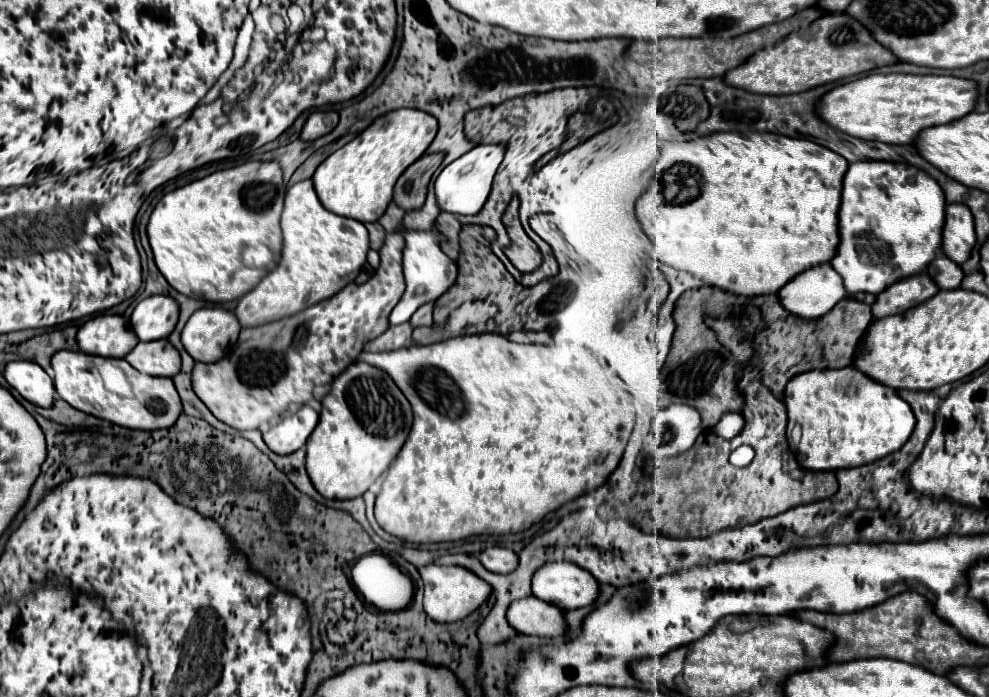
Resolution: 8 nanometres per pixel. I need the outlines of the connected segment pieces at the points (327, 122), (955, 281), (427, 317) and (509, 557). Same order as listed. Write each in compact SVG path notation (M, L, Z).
M314 111L304 123L302 129L302 139L304 141L314 141L326 133L330 133L338 123L338 113L336 111Z
M936 257L928 265L928 275L932 275L934 283L940 289L958 289L964 279L964 271L960 269L960 265L952 263L948 257Z
M434 301L432 303L424 303L410 319L412 327L418 327L418 325L432 325L432 309L434 309Z
M488 547L478 553L478 559L492 573L508 573L516 569L516 553L506 547Z

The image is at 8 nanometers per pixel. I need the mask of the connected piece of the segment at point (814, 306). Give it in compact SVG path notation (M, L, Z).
M824 263L786 283L778 291L778 297L794 315L816 319L826 315L838 301L852 295L846 291L842 277L832 269L832 265Z

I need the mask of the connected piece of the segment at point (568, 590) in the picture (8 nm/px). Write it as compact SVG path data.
M554 561L536 569L532 575L532 593L558 609L578 609L596 599L598 583L578 565Z

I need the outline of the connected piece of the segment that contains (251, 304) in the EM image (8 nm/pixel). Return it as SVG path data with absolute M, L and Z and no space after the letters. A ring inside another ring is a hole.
M310 179L300 181L292 185L286 193L284 211L282 211L282 259L276 265L274 271L270 271L250 293L246 293L238 307L236 317L242 327L258 327L260 323L270 323L276 319L284 319L288 315L294 315L318 301L324 301L332 295L336 295L342 287L346 287L350 281L356 279L362 265L366 263L368 253L368 231L364 223L348 217L340 217L328 209L322 207L318 201L318 195L314 191L314 185Z

